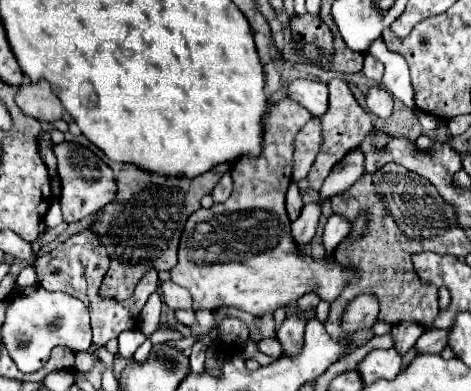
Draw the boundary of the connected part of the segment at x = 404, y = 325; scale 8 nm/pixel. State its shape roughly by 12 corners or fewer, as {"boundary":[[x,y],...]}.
{"boundary":[[411,322],[395,324],[389,334],[403,356],[413,348],[423,328]]}

